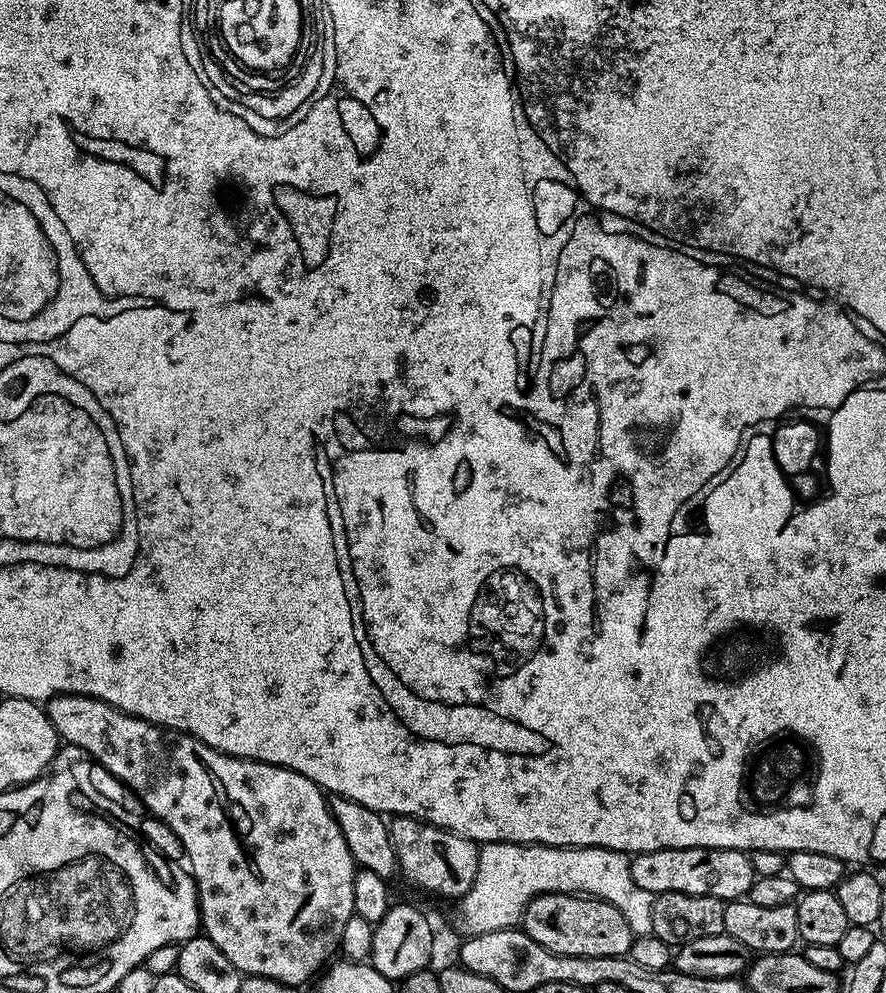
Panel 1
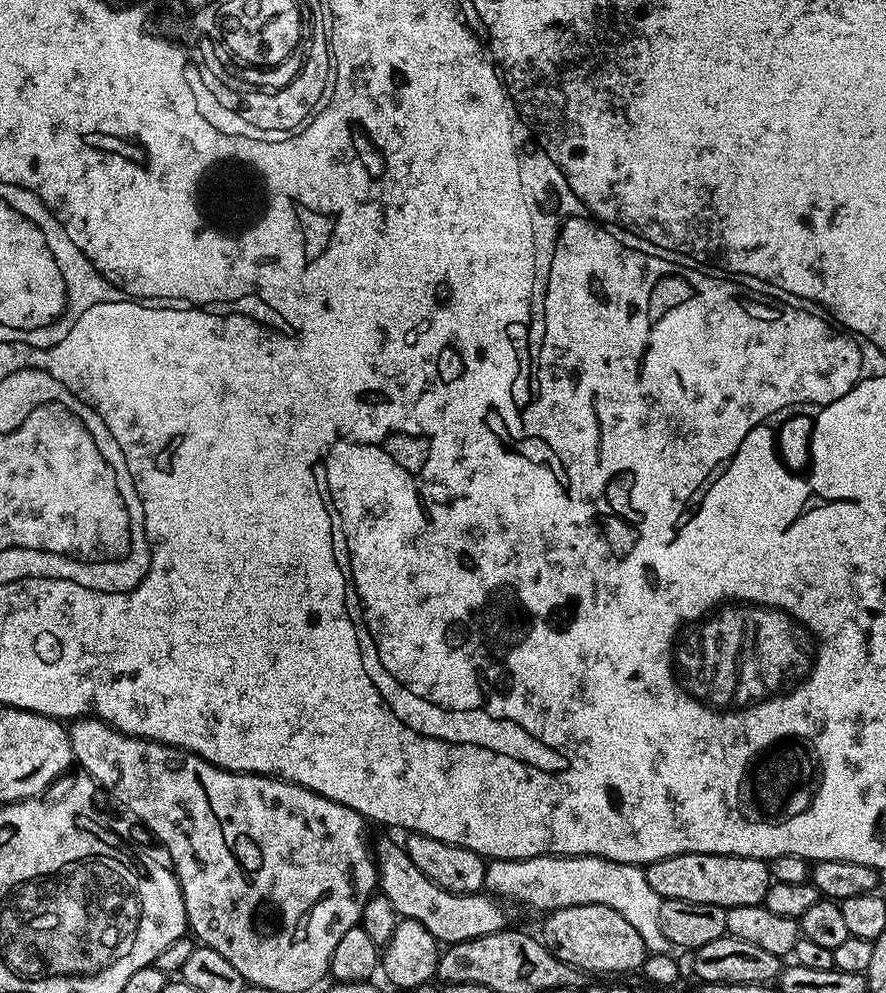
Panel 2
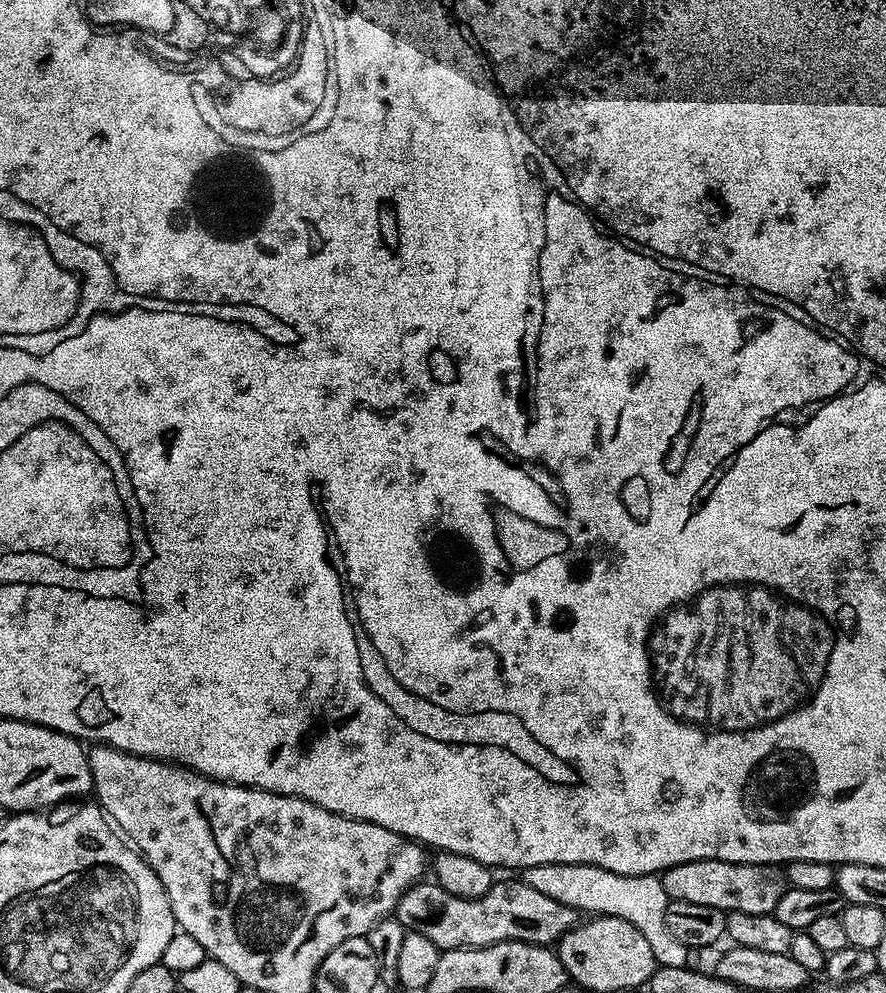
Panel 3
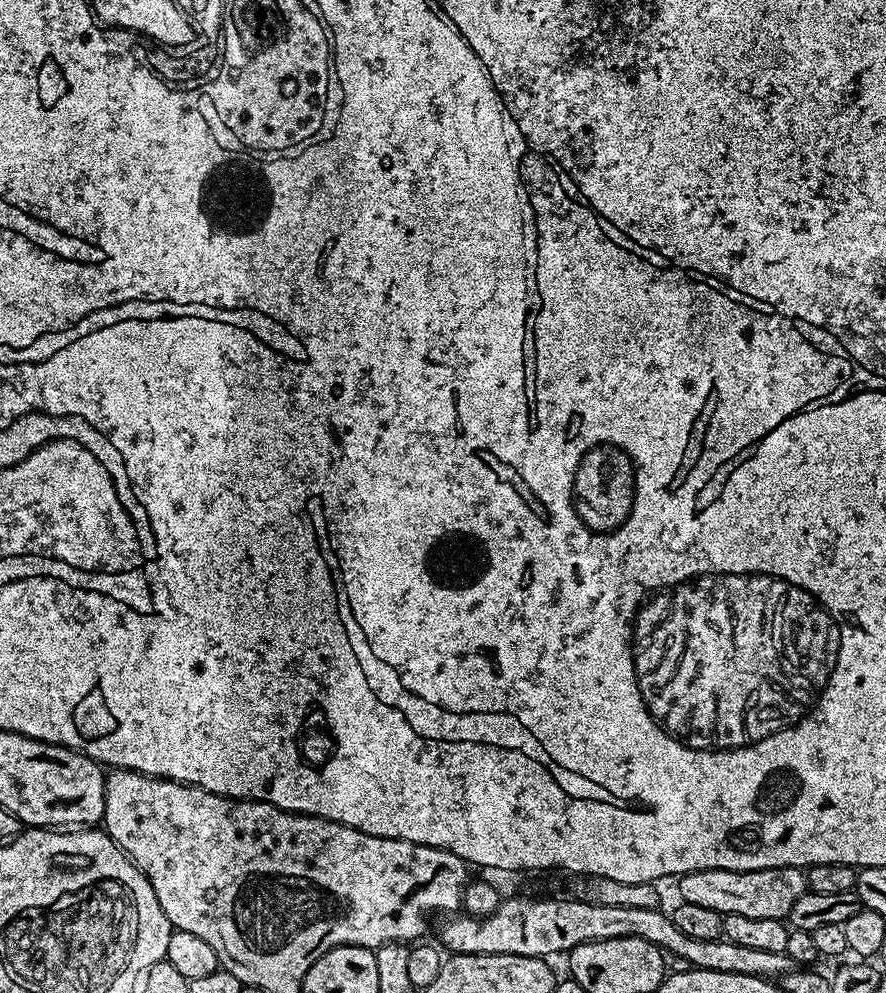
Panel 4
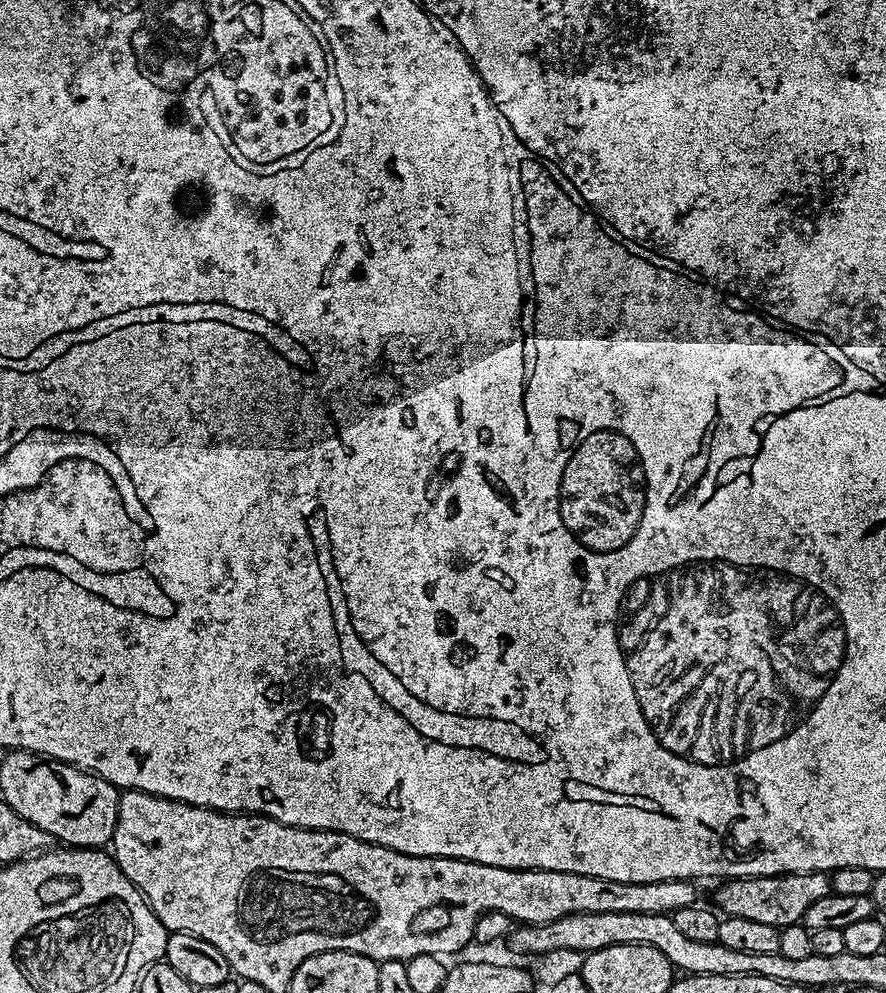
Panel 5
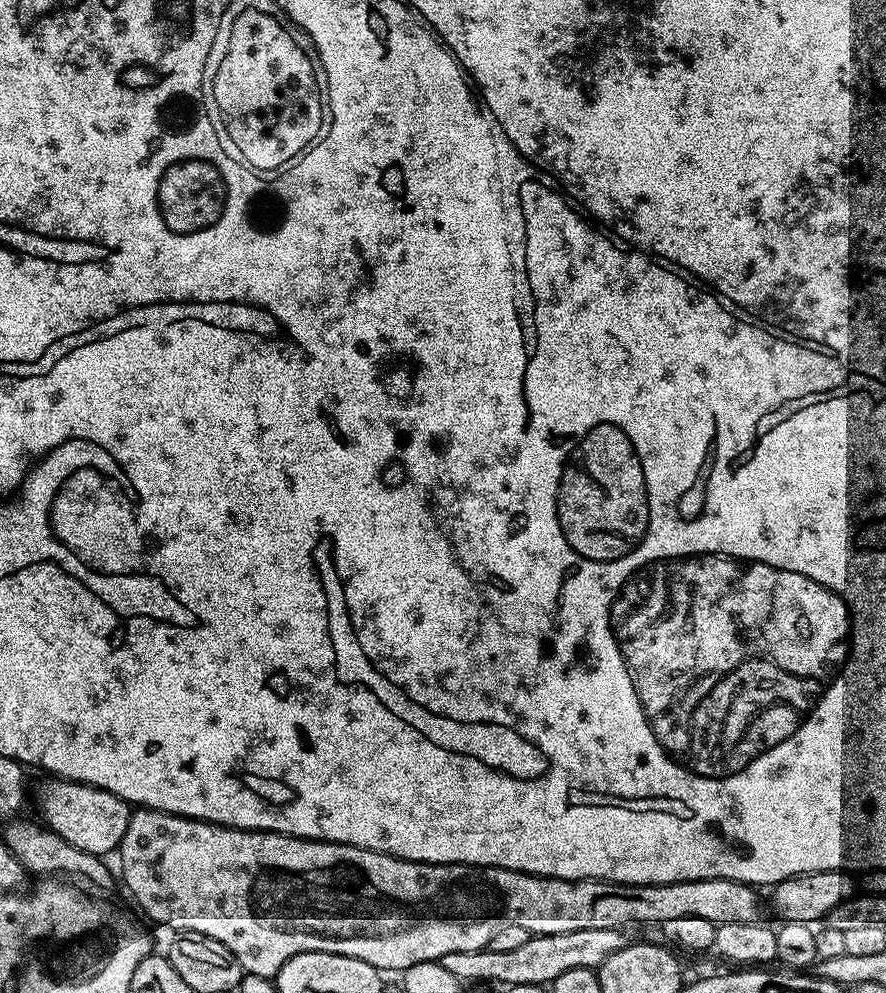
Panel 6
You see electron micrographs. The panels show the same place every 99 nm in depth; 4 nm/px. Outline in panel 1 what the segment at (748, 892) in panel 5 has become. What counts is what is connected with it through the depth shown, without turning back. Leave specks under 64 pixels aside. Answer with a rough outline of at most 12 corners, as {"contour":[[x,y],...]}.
{"contour":[[739,848],[637,852],[630,874],[653,894],[747,897],[756,881]]}

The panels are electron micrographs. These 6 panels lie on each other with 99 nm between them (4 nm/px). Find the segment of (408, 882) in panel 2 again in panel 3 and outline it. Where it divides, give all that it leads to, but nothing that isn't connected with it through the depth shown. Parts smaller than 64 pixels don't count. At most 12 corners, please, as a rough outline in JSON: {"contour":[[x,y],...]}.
{"contour":[[522,878],[415,884],[394,919],[441,950],[552,946],[578,914]]}

